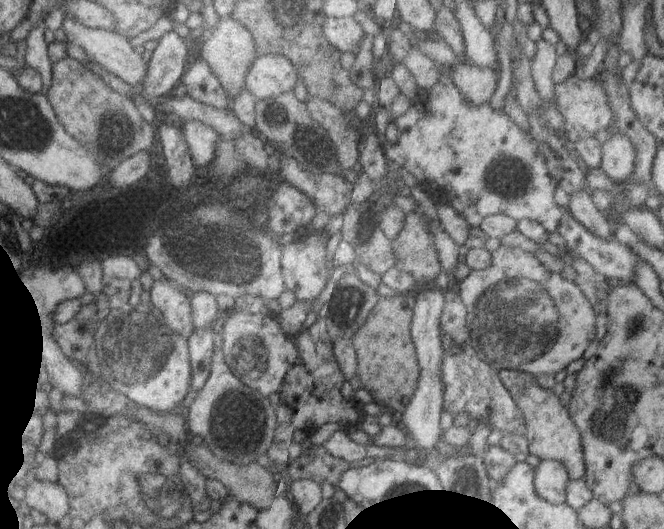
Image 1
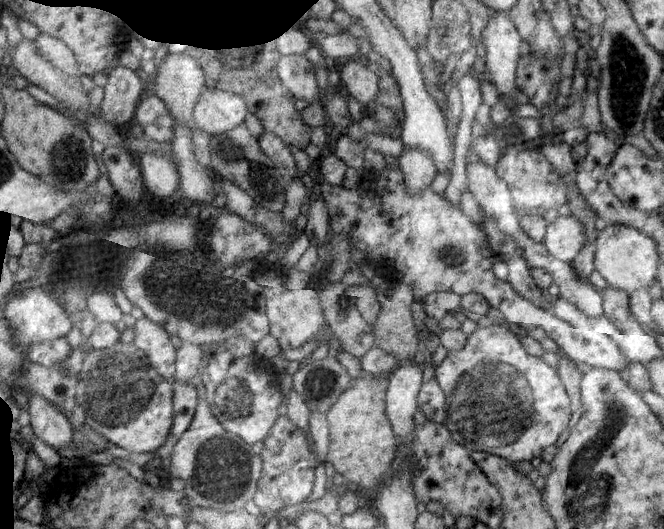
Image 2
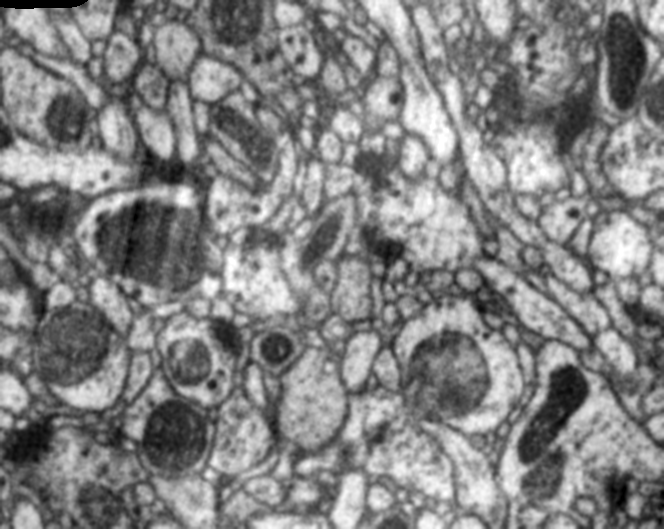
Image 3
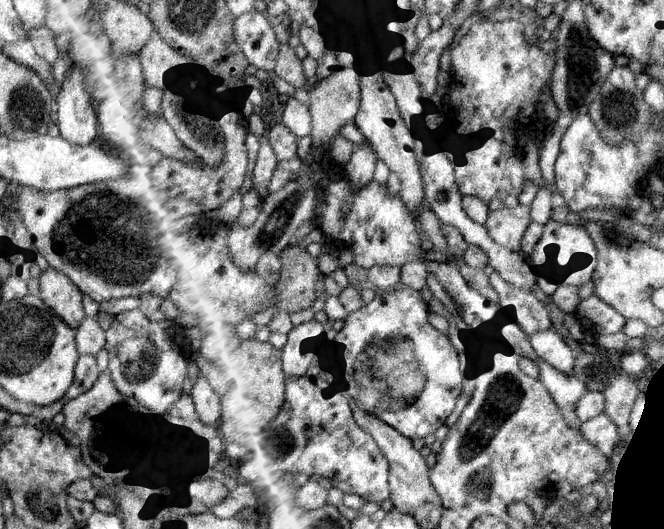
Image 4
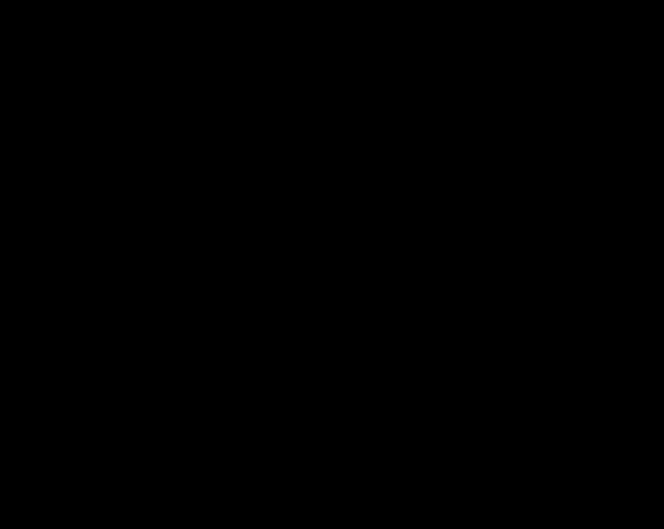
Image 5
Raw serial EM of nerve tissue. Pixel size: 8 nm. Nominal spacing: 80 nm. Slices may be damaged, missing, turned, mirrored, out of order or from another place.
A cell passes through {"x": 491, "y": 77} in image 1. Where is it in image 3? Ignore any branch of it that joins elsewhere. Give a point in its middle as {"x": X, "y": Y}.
{"x": 414, "y": 153}

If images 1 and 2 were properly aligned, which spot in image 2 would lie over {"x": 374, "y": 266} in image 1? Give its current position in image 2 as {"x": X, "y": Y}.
{"x": 349, "y": 348}

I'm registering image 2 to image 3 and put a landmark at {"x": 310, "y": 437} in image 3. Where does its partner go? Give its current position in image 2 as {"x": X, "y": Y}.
{"x": 358, "y": 469}

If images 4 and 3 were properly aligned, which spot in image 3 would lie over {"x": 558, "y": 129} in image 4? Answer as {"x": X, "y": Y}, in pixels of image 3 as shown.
{"x": 607, "y": 122}

